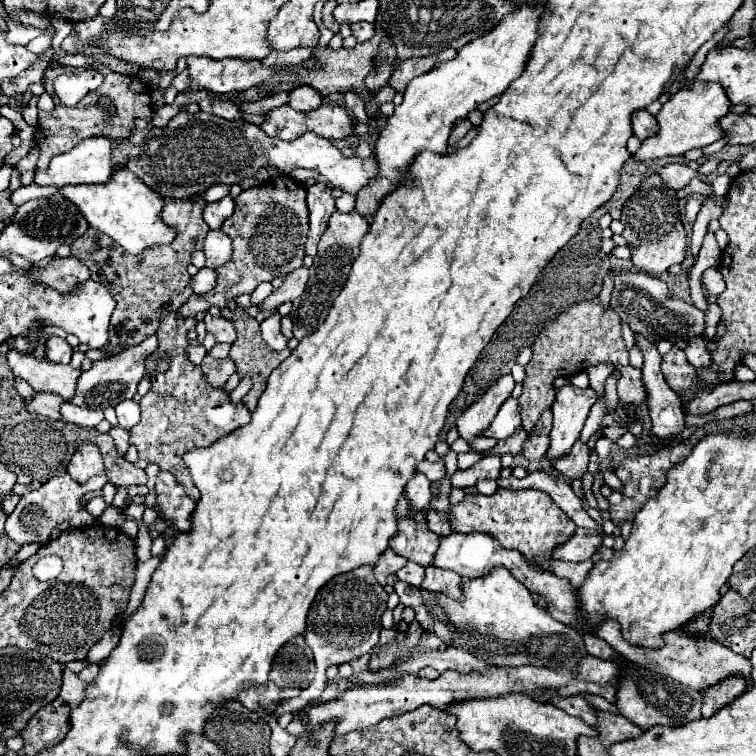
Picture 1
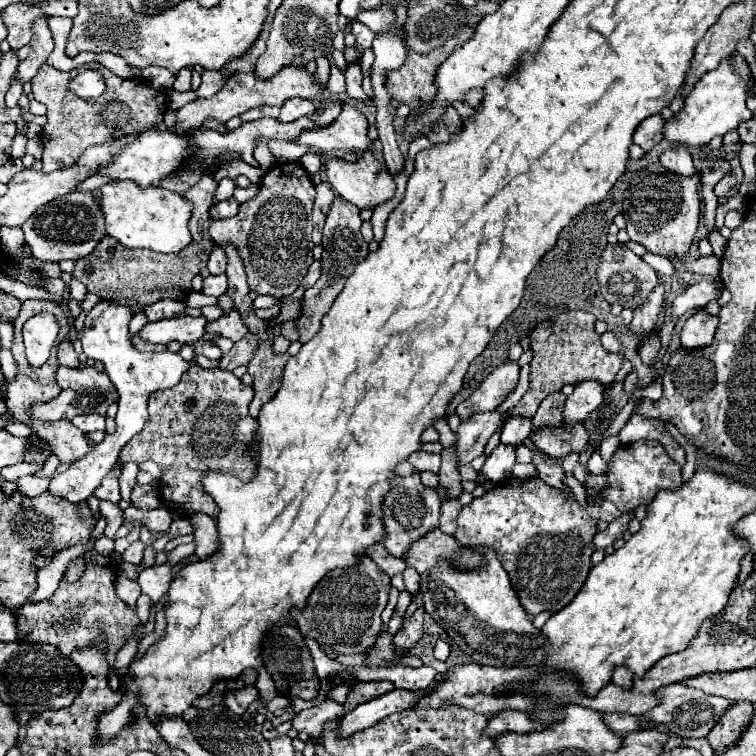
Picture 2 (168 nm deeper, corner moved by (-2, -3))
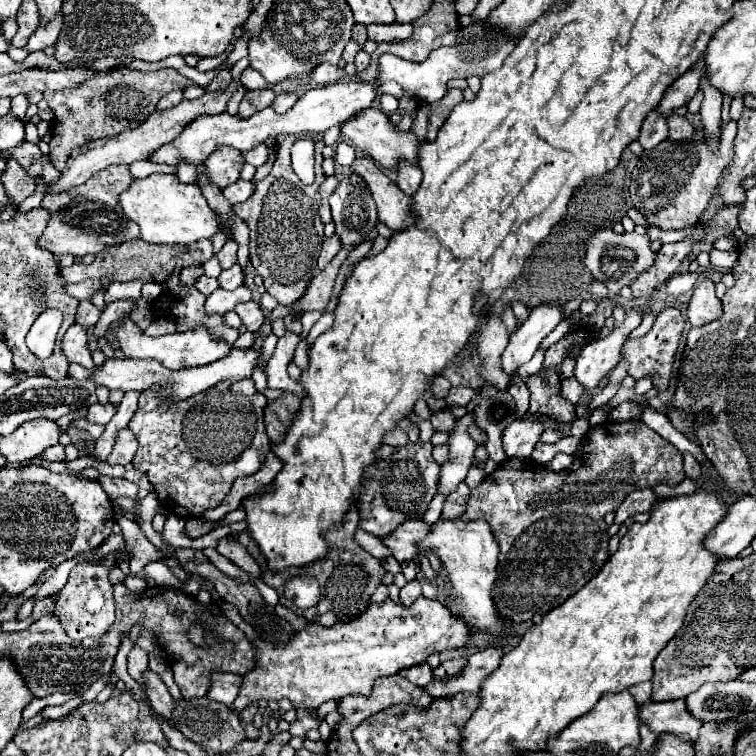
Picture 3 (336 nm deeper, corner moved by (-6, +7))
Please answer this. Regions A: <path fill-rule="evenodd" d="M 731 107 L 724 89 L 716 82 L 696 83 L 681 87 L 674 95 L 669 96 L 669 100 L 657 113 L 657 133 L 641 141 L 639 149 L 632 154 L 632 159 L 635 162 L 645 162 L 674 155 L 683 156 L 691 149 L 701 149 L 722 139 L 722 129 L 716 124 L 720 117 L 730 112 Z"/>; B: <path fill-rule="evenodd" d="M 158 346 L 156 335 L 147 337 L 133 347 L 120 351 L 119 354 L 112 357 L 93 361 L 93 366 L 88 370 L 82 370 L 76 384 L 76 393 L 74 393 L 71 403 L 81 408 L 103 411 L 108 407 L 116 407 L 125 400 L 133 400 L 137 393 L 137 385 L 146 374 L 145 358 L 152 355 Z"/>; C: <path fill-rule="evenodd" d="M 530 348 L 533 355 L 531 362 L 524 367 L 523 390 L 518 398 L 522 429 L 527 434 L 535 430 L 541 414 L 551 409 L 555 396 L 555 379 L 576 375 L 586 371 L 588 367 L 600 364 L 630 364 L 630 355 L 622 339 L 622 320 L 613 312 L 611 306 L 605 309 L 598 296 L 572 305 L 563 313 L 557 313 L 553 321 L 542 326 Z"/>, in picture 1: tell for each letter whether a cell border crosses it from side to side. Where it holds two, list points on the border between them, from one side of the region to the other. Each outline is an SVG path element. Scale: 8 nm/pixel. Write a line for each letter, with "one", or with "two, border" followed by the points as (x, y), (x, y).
A: one
B: one
C: one

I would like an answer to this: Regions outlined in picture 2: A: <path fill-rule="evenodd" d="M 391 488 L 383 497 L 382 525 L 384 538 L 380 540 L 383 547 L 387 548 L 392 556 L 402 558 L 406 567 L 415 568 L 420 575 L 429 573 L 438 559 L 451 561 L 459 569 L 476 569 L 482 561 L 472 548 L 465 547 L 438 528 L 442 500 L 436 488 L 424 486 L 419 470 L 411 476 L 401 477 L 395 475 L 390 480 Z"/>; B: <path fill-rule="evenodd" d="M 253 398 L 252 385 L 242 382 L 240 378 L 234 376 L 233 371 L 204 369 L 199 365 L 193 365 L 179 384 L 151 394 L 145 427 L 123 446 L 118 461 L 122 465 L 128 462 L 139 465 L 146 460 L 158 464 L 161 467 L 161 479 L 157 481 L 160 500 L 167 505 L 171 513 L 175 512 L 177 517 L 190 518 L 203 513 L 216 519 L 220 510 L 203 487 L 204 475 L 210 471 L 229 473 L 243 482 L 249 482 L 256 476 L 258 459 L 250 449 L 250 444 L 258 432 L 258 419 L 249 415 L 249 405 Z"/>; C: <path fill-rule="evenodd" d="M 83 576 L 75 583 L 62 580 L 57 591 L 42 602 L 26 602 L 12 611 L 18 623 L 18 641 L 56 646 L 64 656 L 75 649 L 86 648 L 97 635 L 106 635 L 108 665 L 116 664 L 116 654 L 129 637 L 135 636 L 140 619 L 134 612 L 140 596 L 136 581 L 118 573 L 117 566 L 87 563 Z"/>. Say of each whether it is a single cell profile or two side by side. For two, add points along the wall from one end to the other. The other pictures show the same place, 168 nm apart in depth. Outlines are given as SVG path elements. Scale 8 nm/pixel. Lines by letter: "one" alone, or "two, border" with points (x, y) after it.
A: two, border (437, 527), (435, 526), (424, 532), (405, 550), (402, 557)
B: one
C: two, border (118, 573), (114, 577), (114, 593), (128, 607), (133, 609)

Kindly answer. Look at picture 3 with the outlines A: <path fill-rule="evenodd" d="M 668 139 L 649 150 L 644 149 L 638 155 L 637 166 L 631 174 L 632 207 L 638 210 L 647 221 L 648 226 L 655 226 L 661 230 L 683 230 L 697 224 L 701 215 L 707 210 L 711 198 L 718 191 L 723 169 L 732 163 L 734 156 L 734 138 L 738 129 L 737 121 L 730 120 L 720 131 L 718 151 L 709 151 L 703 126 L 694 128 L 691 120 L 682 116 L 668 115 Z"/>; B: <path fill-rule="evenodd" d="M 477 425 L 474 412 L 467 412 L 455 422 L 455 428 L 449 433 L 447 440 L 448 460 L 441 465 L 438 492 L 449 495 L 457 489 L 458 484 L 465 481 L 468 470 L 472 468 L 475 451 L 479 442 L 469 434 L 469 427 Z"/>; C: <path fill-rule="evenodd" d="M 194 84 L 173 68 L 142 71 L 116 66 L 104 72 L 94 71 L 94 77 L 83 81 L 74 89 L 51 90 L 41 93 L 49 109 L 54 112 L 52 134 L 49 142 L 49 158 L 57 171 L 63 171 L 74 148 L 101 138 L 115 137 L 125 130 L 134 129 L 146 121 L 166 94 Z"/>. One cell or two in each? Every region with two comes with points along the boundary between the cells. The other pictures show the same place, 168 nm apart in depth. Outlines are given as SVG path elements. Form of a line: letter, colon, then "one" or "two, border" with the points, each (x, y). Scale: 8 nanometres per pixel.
A: two, border (695, 128), (690, 139), (678, 141), (667, 139)
B: one
C: one

